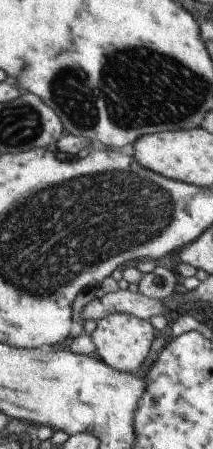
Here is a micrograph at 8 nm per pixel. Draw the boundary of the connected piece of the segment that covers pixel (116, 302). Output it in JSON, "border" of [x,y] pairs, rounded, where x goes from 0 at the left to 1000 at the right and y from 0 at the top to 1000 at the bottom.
{"border":[[[559,644],[540,650],[507,650],[479,664],[423,670],[385,690],[376,710],[394,710],[394,717],[408,713],[460,715],[516,697],[563,695],[700,713],[714,702],[775,702],[779,688],[751,675],[751,664],[704,666],[601,644]]]}

